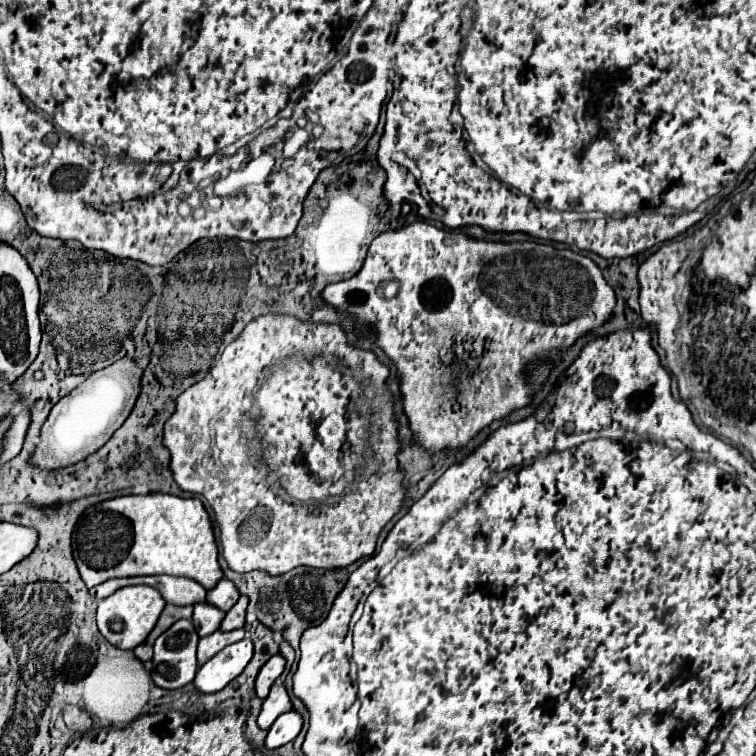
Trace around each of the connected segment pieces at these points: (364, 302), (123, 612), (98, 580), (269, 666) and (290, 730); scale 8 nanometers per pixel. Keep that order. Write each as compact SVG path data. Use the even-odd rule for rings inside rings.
M414 222L410 226L404 226L400 230L390 230L390 232L380 234L378 238L374 238L374 242L370 244L370 250L368 250L368 256L366 256L366 262L364 262L362 270L354 278L350 278L350 280L344 280L344 282L338 282L338 284L330 284L322 292L322 298L324 298L324 302L336 306L342 312L356 314L358 322L364 322L376 332L376 342L384 348L384 352L398 366L400 380L402 380L404 412L410 418L410 426L414 430L414 438L418 442L422 442L422 446L426 446L430 452L432 450L438 452L438 450L444 450L444 448L464 446L472 436L476 436L490 422L504 418L514 408L526 406L528 400L530 400L530 394L534 390L538 390L542 386L542 382L548 378L550 366L538 368L536 374L530 380L526 380L522 376L524 366L528 362L532 362L534 358L538 358L540 354L544 354L546 350L572 346L584 332L602 326L612 316L612 310L616 306L614 290L604 280L604 276L598 270L598 266L590 258L586 258L586 256L580 256L580 254L572 252L572 250L556 250L552 246L536 244L536 242L530 242L530 240L528 242L512 242L512 244L474 240L474 238L468 238L464 234L442 230L442 228L436 228L436 226L426 224L426 222ZM388 284L396 284L396 288L398 288L396 296L386 296L384 294L384 290L386 290Z
M150 586L120 588L112 596L100 600L98 614L96 614L98 630L112 646L122 648L122 650L134 650L138 644L142 644L148 638L164 606L166 606L166 600L162 598L162 594L156 588L150 588Z
M156 492L146 496L120 496L120 498L104 500L100 504L88 506L82 512L74 530L72 544L74 544L74 558L80 576L88 588L98 586L110 578L170 574L170 576L192 578L200 582L206 590L210 590L222 578L214 528L204 504L198 498L178 498L178 496Z
M278 654L278 656L272 656L272 658L262 666L262 670L260 670L258 678L256 678L256 694L258 694L258 698L264 700L264 698L268 696L270 686L272 686L274 680L282 674L284 664L286 664L284 656Z
M288 710L284 712L274 724L272 728L268 730L268 736L266 736L266 748L274 750L274 748L280 748L288 742L294 742L296 736L300 734L302 730L302 716L296 712L296 710Z

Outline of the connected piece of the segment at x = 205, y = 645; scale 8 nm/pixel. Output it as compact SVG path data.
M240 628L240 630L234 630L234 632L220 632L220 630L216 630L214 634L210 634L210 636L206 636L206 638L200 638L200 642L198 642L198 664L202 666L202 664L208 662L214 654L218 654L222 648L226 648L226 646L242 640L244 636L246 636L246 634L244 634L244 630Z

